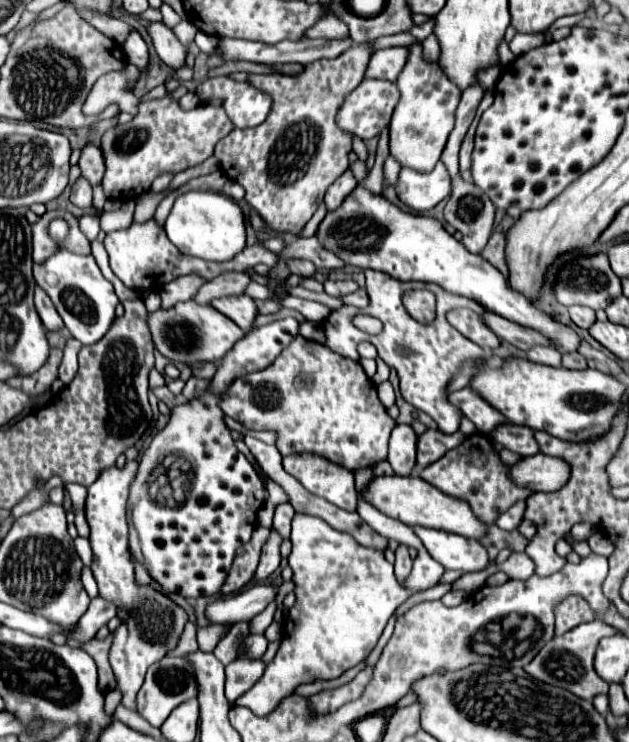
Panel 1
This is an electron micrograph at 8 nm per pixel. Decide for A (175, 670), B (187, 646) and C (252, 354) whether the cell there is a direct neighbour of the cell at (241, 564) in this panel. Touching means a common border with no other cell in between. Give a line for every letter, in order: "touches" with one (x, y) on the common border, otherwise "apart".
A: apart
B: apart
C: touches (234, 558)

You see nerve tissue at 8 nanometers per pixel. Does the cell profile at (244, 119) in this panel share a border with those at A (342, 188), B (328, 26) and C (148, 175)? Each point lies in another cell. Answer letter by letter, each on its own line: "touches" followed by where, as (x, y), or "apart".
A: apart
B: apart
C: touches (227, 116)

